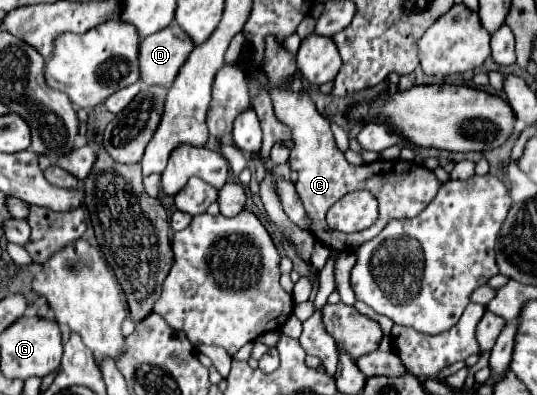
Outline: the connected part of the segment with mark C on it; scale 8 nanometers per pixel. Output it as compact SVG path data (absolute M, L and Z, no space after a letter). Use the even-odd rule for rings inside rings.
M274 38L266 40L264 70L274 86L270 98L272 98L276 116L294 130L292 132L294 148L290 152L288 162L290 162L290 168L298 172L296 192L310 218L310 232L314 234L316 242L320 242L326 248L336 250L336 252L356 252L364 242L368 242L370 238L376 238L376 234L382 232L382 228L388 224L390 218L412 218L412 216L420 214L420 210L424 210L424 206L428 206L428 202L432 202L432 198L436 198L436 190L440 188L440 182L434 176L434 172L428 170L426 166L418 166L414 162L406 162L400 158L398 160L376 160L376 162L362 164L362 166L348 164L344 154L338 150L338 146L334 142L328 120L322 114L318 114L310 96L304 90L290 92L286 88L286 80L292 74L296 74L296 60L288 54L288 50L284 46L280 48ZM354 190L370 190L378 198L378 204L382 206L382 218L378 218L378 222L374 226L354 232L354 234L336 232L326 224L326 212L344 194L354 192Z

